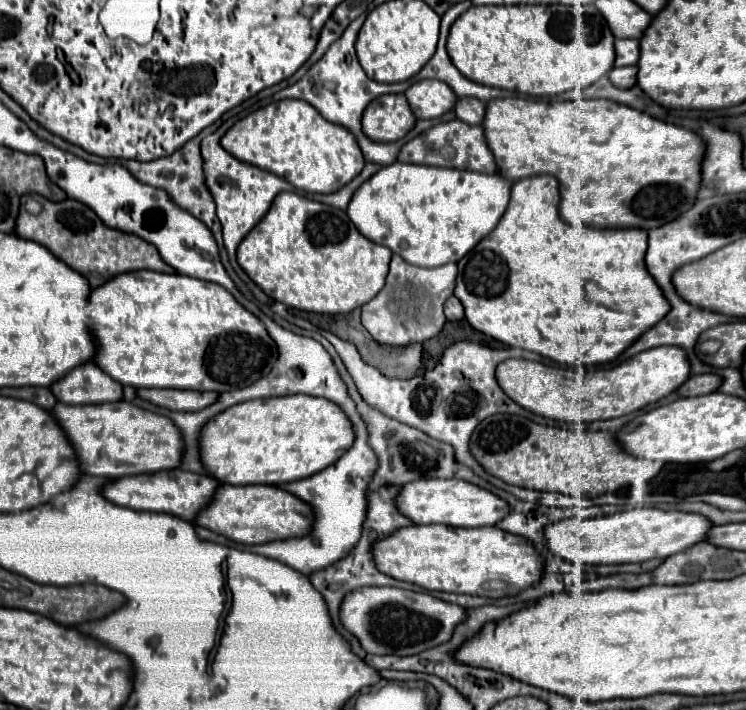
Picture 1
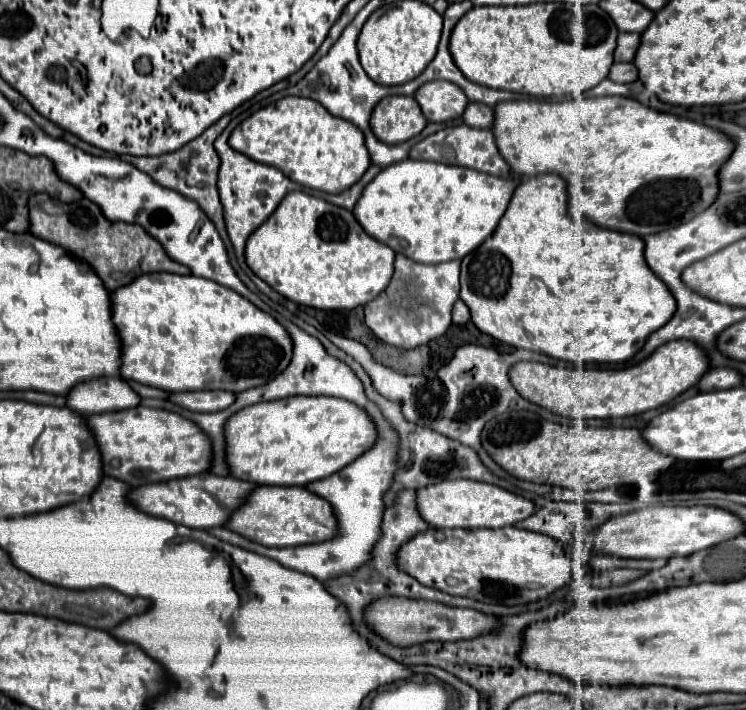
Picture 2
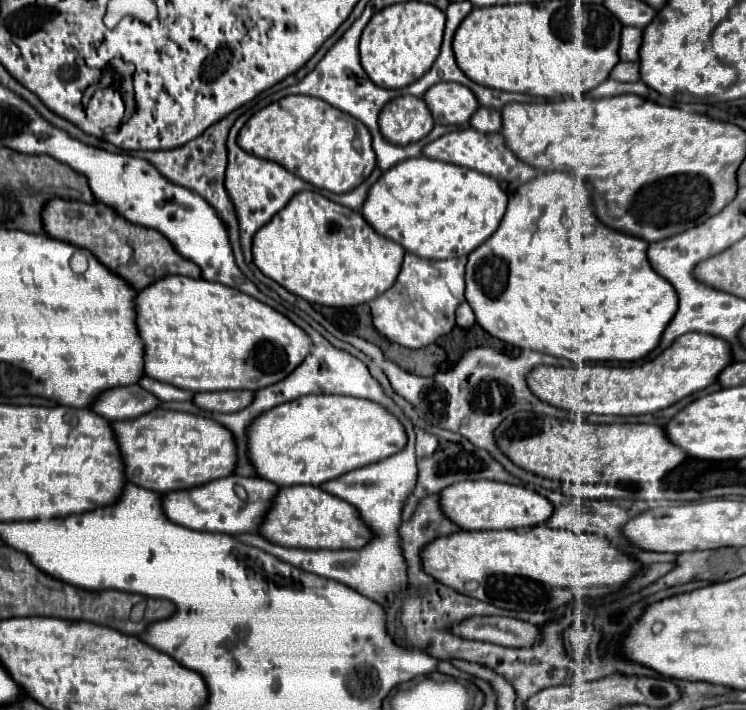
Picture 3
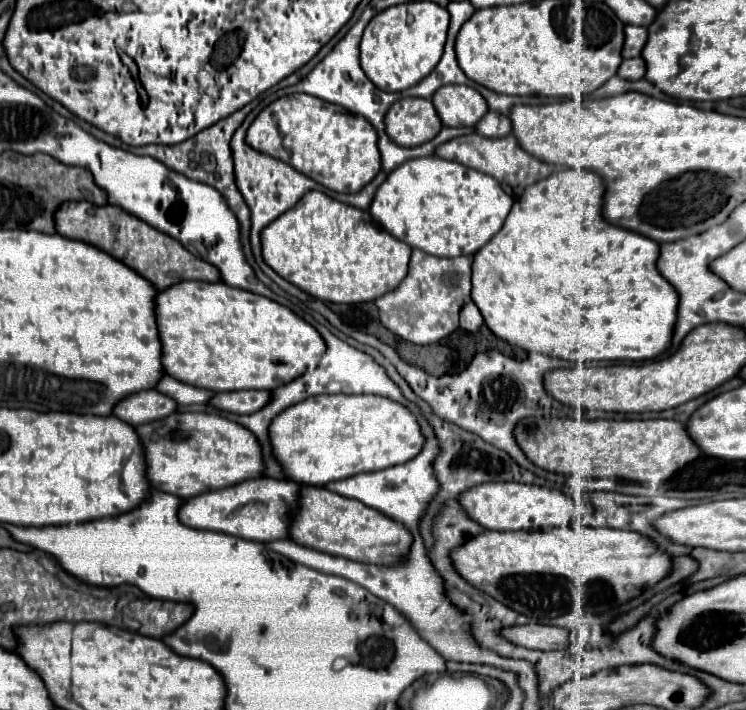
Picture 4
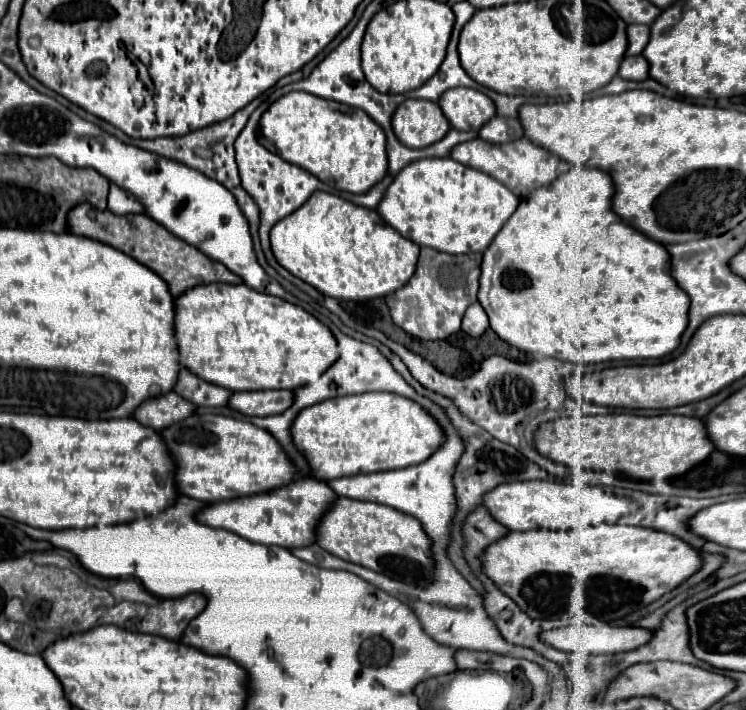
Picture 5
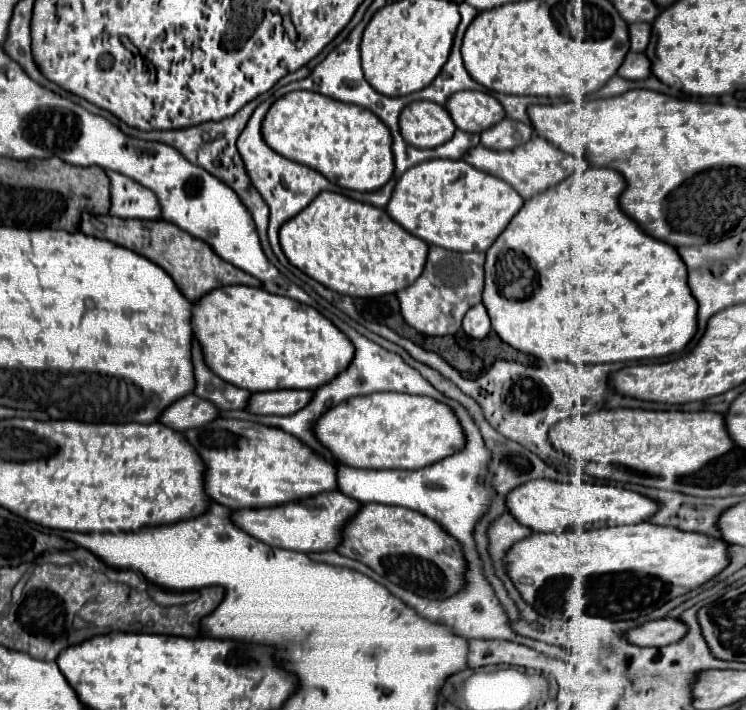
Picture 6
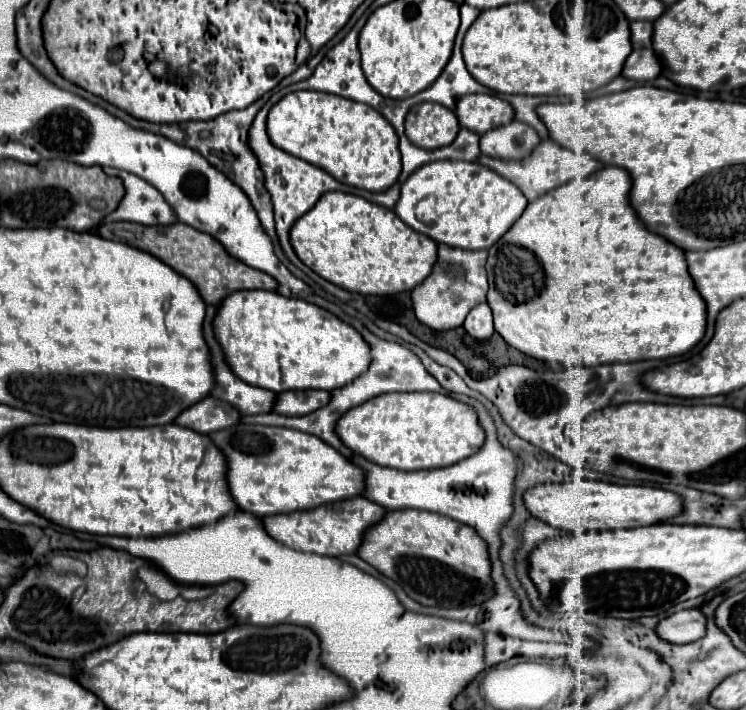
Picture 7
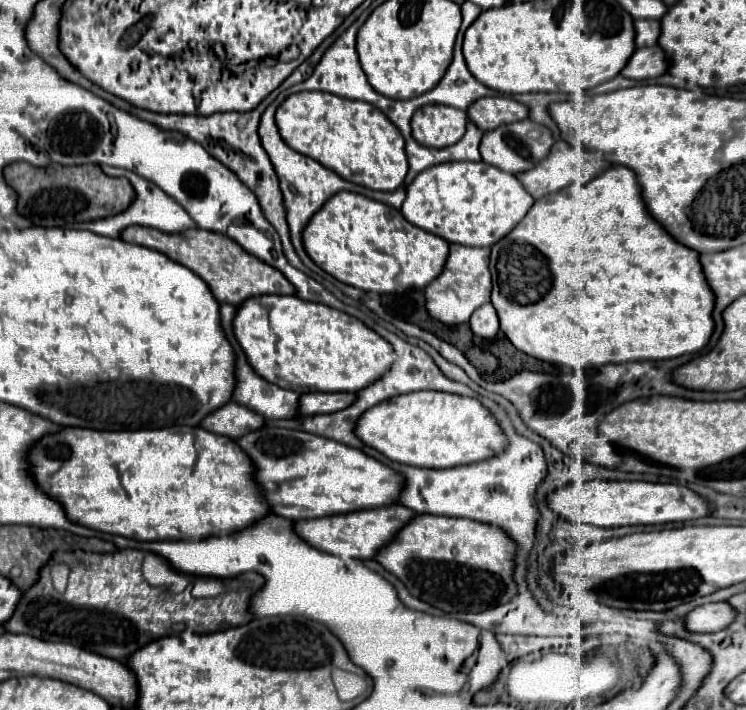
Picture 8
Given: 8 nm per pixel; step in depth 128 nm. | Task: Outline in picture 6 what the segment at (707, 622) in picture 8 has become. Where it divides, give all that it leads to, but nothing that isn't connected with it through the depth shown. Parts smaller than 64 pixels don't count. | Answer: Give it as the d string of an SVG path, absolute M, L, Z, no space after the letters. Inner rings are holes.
M662 618L624 632L624 640L630 640L630 644L636 646L666 646L680 640L684 634L686 626L680 620Z

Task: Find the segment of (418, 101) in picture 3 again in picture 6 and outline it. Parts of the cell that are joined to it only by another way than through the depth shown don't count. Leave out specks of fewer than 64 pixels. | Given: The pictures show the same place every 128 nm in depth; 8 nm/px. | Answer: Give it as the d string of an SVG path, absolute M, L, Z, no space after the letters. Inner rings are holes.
M412 102L400 114L400 134L416 148L436 148L448 142L456 126L448 110L436 102Z

